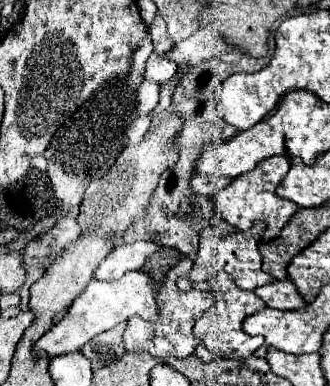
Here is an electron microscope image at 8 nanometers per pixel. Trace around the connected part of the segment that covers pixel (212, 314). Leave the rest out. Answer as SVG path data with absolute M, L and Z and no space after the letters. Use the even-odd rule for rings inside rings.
M227 274L213 276L213 292L215 292L215 298L217 298L215 304L193 326L193 334L201 340L201 344L197 346L195 354L204 362L213 360L213 355L210 352L221 354L223 358L247 358L247 356L251 356L259 346L263 346L265 338L245 334L241 324L249 314L263 310L265 302L259 296L255 296L253 292L237 288L235 282Z

